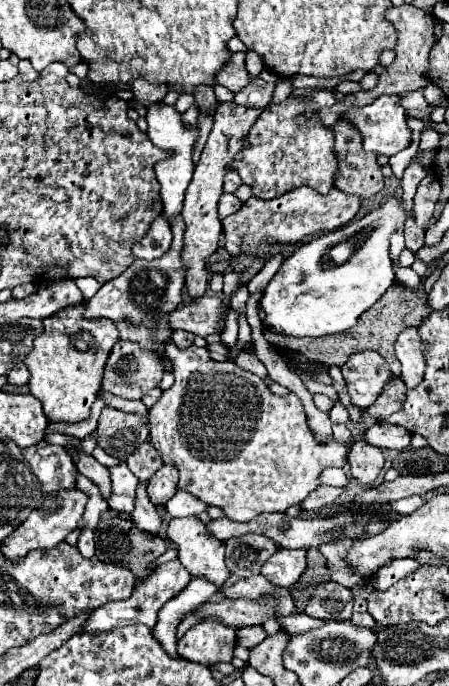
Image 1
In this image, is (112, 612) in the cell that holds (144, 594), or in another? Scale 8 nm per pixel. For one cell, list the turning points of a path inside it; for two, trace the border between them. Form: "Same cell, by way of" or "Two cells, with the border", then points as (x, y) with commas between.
Same cell, by way of (129, 603)

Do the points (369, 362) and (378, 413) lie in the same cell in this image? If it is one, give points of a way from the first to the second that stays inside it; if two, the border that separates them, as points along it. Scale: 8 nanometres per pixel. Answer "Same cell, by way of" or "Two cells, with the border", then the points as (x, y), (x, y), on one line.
Two cells, with the border (366, 410), (370, 405), (374, 404), (375, 398), (380, 396), (384, 387), (395, 376)

